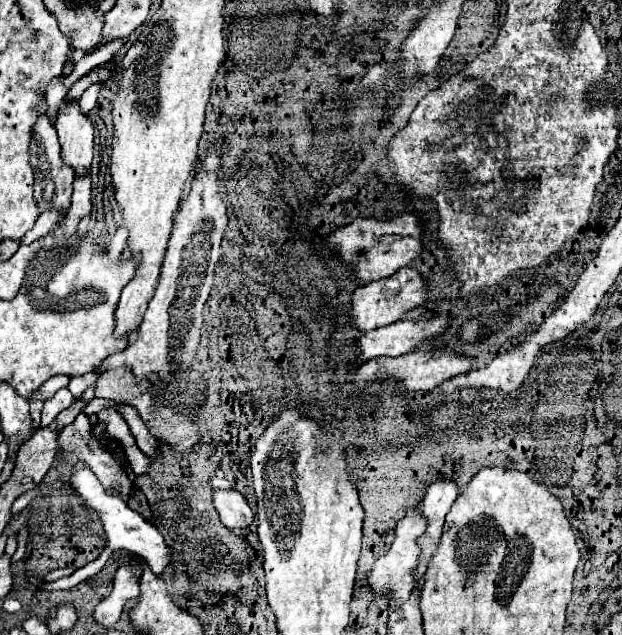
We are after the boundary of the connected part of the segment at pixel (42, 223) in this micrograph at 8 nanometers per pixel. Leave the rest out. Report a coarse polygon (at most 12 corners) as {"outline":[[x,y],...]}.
{"outline":[[42,213],[20,245],[30,245],[50,233],[64,213]]}

